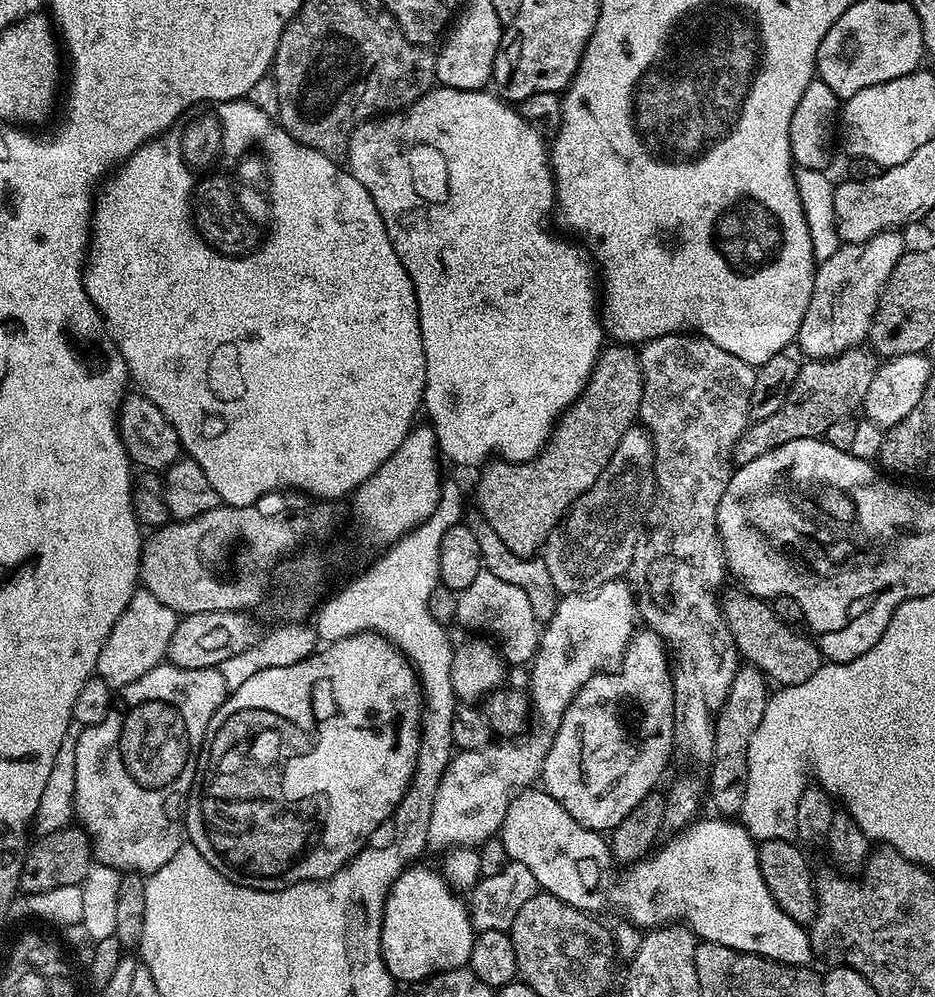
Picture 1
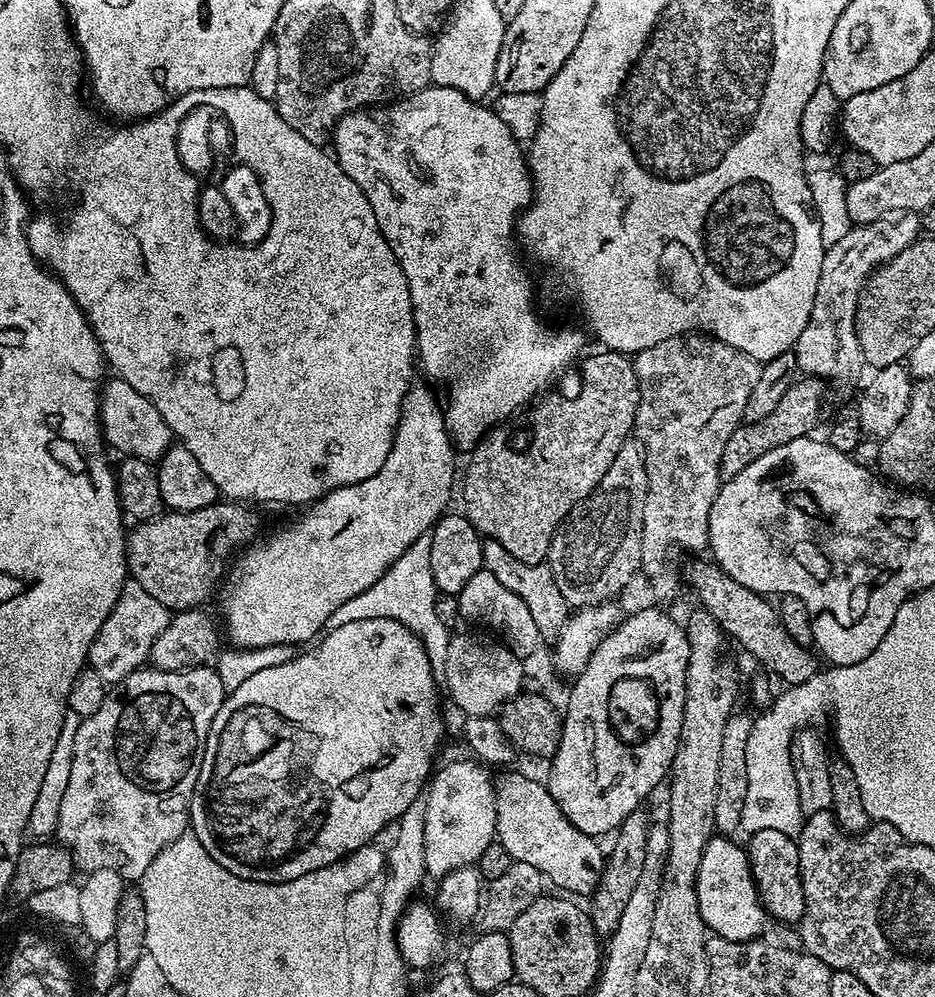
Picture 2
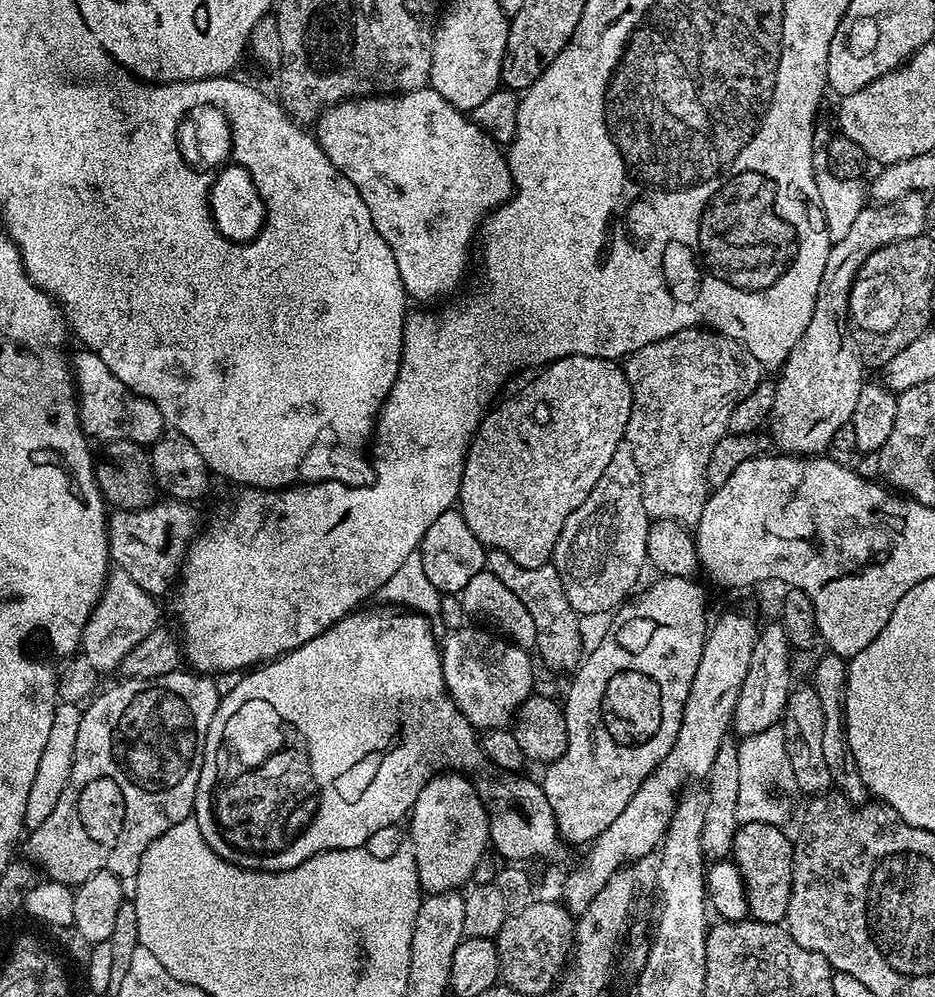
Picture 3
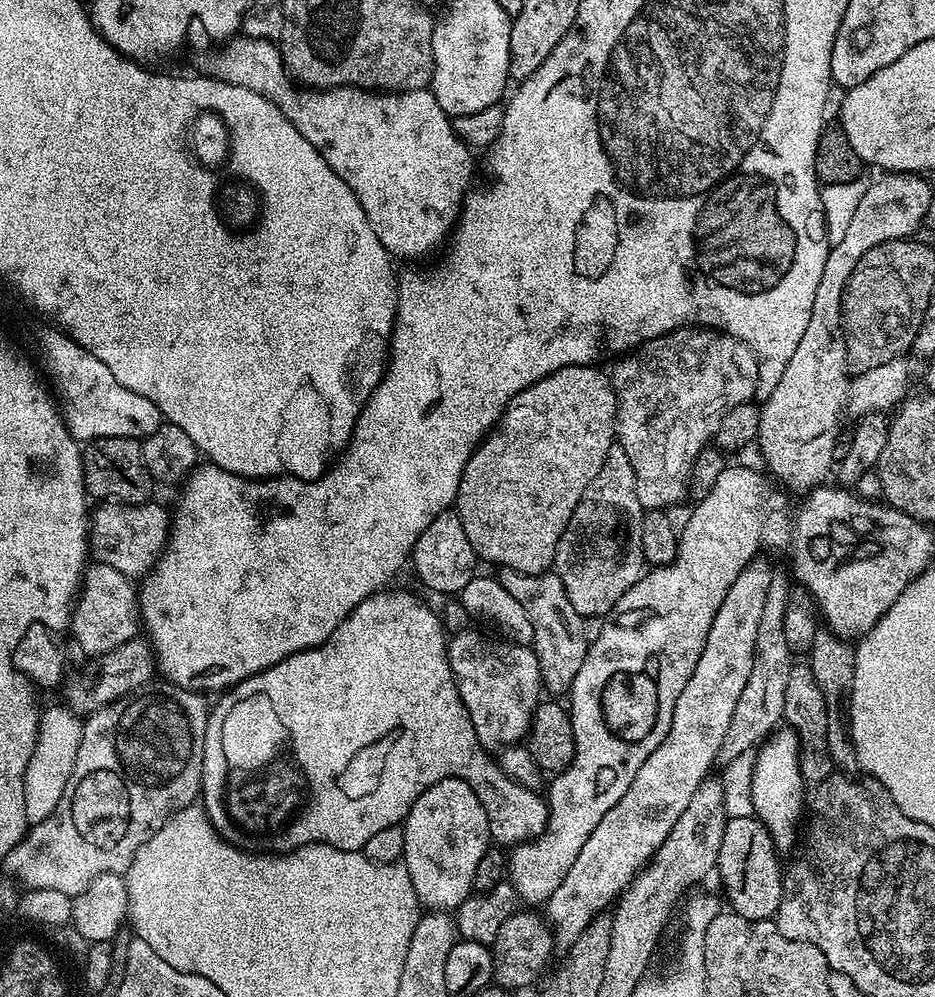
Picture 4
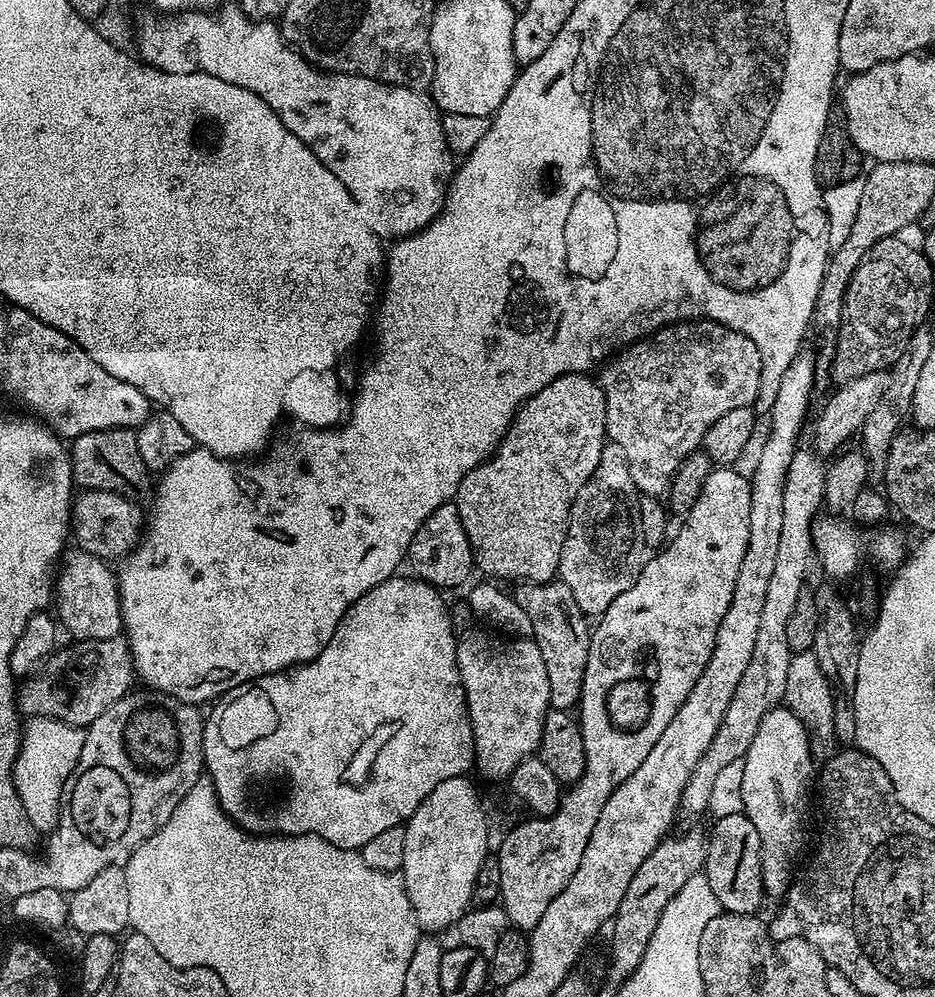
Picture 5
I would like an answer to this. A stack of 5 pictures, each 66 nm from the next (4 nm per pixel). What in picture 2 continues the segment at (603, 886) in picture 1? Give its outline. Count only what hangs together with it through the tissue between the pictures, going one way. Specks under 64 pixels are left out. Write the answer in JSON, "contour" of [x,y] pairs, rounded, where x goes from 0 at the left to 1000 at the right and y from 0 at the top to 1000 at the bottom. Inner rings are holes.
{"contour":[[[543,774],[540,778],[532,777],[528,782],[530,788],[530,843],[544,855],[551,865],[563,865],[571,869],[587,884],[590,883],[599,891],[604,891],[604,896],[626,895],[632,897],[636,895],[643,877],[646,876],[646,864],[648,862],[647,852],[642,852],[639,840],[622,837],[597,812],[597,804],[588,797],[585,789],[573,782],[568,782],[565,778],[559,778],[556,774]],[[763,841],[757,844],[749,874],[744,881],[744,896],[754,932],[778,943],[806,943],[814,938],[819,916],[804,880],[799,854],[783,841]]]}

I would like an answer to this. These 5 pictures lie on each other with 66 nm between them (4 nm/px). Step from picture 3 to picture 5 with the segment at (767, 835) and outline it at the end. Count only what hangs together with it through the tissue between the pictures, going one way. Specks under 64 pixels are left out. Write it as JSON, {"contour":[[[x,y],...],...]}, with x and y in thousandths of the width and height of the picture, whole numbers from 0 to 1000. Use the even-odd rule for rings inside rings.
{"contour":[[[795,814],[776,816],[776,820],[766,822],[763,827],[761,836],[758,834],[755,839],[757,852],[755,853],[751,878],[757,882],[759,893],[764,893],[764,898],[768,900],[773,914],[781,917],[807,919],[814,914],[812,912],[813,906],[818,906],[819,903],[817,886],[815,885],[815,841],[811,841],[811,831]]]}

